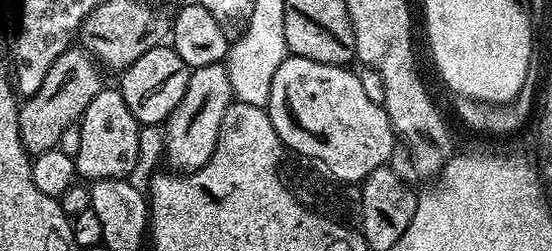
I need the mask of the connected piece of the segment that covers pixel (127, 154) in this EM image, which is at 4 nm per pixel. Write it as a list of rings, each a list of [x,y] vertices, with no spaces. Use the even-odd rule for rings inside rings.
[[[102,89],[90,105],[86,105],[79,120],[81,133],[79,150],[75,157],[76,174],[81,180],[128,179],[140,159],[140,131],[142,125],[130,113],[130,105],[122,97],[119,89]]]

